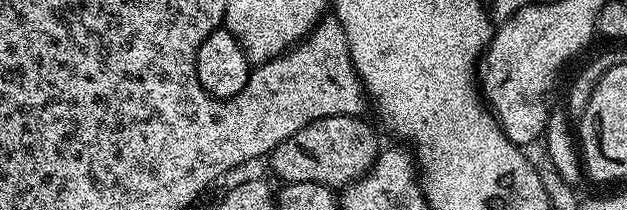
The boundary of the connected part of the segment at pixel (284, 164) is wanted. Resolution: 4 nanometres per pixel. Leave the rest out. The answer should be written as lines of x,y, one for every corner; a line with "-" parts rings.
331,116
318,118
310,126
302,126
298,134
290,134
286,142
270,154
272,172
284,184
294,182
318,182
333,190
343,189
355,180
362,179
376,163
382,151
382,143
376,132
360,116

